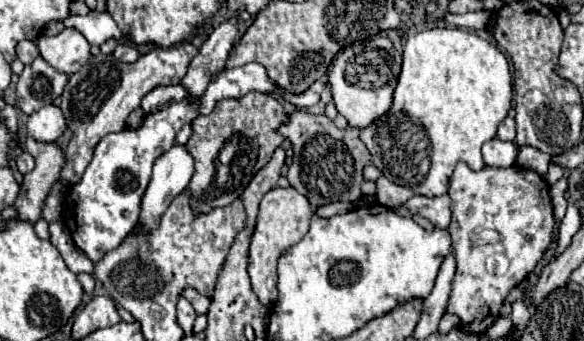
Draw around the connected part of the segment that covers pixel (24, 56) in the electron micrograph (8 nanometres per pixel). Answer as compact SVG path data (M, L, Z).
M24 40L22 44L18 44L16 54L18 54L18 60L20 60L22 64L32 64L32 60L40 56L36 42L28 42L28 40Z

